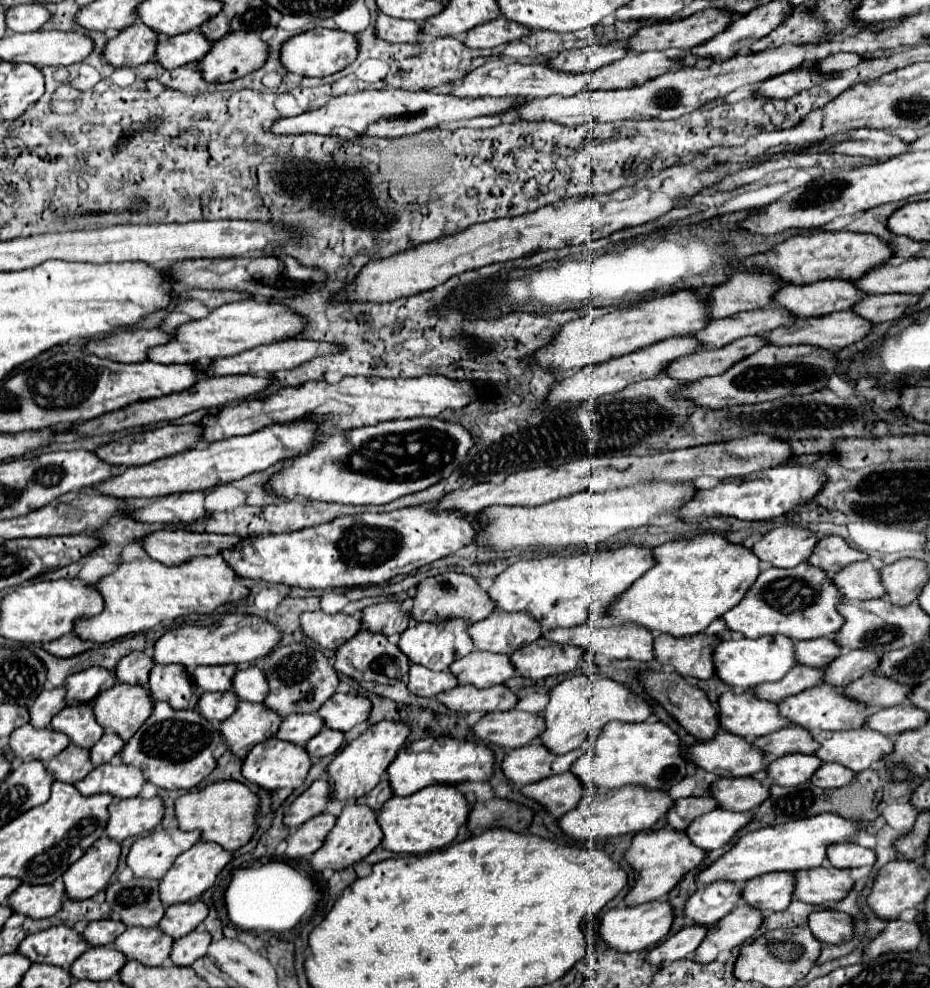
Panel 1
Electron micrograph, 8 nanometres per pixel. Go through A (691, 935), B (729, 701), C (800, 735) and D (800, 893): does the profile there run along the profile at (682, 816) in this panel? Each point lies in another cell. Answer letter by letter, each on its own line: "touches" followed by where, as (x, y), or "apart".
A: apart
B: apart
C: apart
D: apart

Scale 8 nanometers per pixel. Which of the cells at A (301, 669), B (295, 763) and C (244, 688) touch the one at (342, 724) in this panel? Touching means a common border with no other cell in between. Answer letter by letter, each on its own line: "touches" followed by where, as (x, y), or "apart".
A: touches (325, 701)
B: apart
C: apart

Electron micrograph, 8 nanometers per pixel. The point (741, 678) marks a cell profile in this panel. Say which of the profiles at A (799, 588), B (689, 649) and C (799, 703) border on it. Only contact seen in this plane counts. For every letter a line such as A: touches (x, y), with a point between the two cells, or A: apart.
A: touches (767, 634)
B: touches (712, 658)
C: apart

